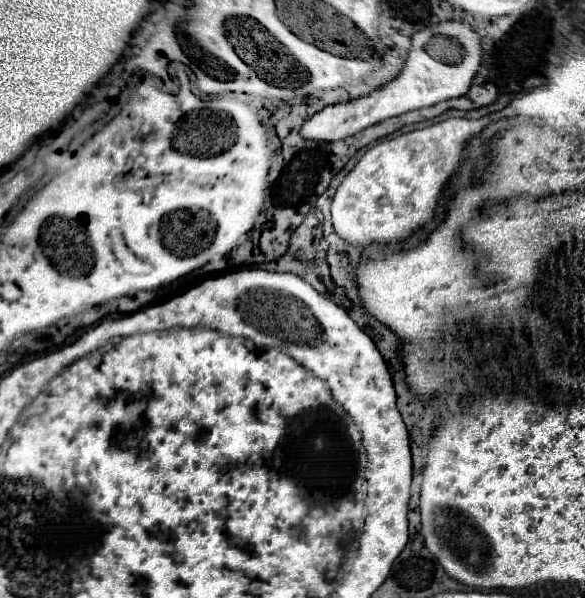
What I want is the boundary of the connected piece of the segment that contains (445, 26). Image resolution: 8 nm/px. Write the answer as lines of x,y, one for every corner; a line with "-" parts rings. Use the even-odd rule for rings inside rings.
441,21
437,25
425,27
423,31
411,35
411,51
401,73
393,81
381,85
379,89
359,99
327,105
303,123
299,135
309,141
341,141
389,117
397,117
407,111
431,107
435,103
461,97
469,91
469,85
481,67
481,57
481,35
471,25
461,21
-
461,49
465,49
465,55

